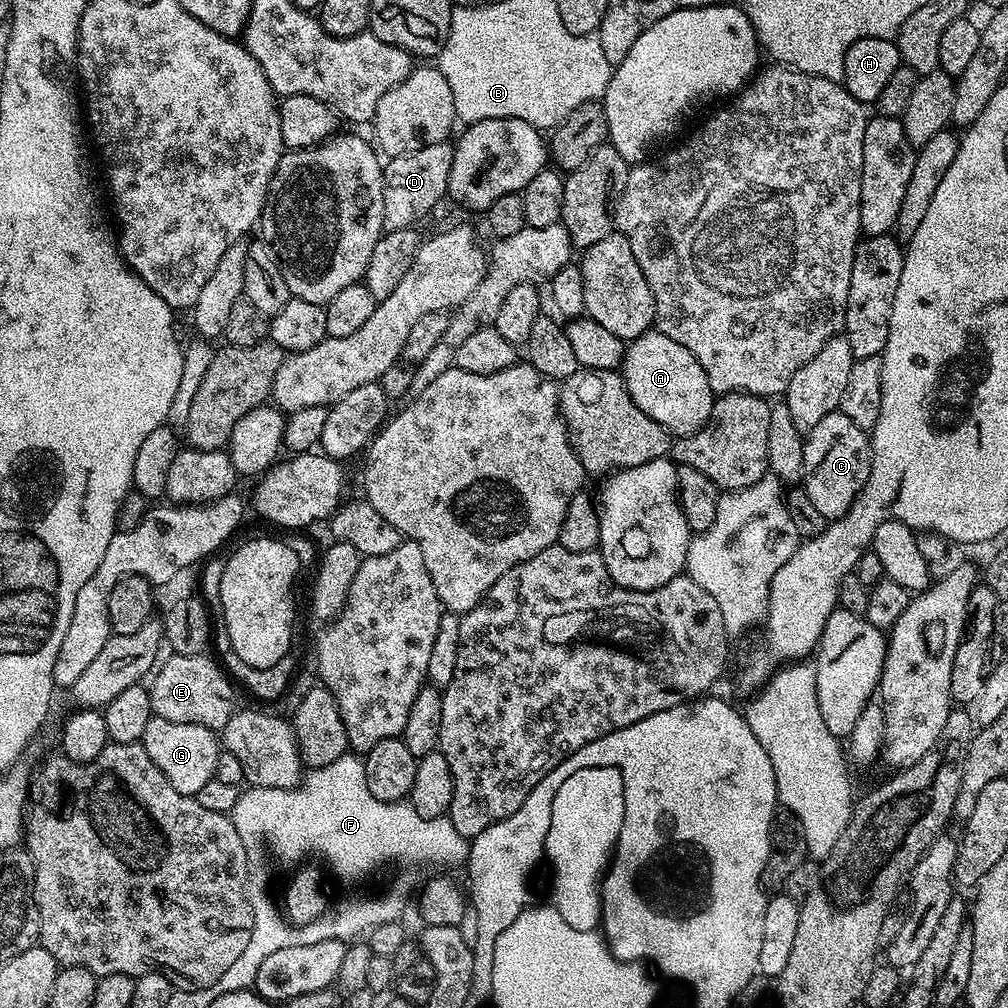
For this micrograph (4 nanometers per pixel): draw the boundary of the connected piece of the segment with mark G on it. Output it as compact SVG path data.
M155 714L150 722L146 722L146 734L142 734L140 743L146 754L150 754L150 762L154 762L154 766L166 774L170 786L187 796L195 796L198 790L202 790L203 784L214 779L222 751L221 741L213 729L201 724L170 722L170 718Z

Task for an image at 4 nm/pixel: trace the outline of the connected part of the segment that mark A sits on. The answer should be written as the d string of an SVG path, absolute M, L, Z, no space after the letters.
M649 330L631 341L624 350L622 375L630 398L642 414L650 414L673 437L691 436L712 419L714 393L706 370L686 346L678 346L666 334Z

